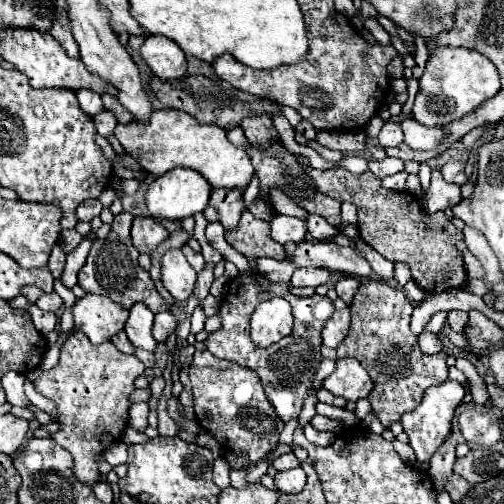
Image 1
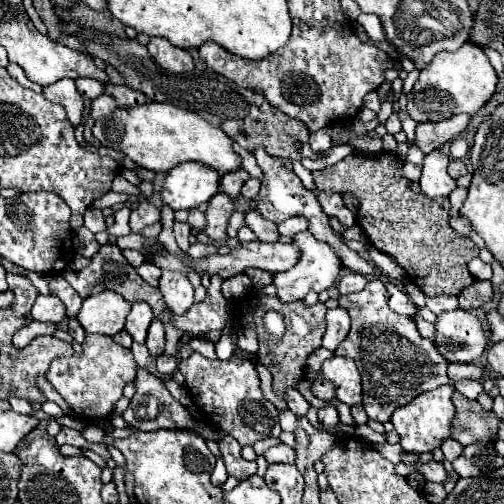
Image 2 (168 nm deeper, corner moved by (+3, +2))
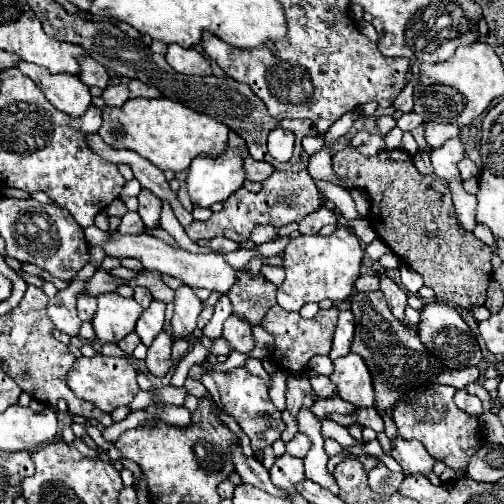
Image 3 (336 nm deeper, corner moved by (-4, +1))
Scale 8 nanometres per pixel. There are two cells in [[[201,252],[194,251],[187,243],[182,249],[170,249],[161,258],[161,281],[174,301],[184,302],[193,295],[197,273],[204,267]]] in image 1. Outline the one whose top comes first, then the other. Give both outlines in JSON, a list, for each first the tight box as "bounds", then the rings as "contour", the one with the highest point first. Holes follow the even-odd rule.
[{"bounds":[182,243,204,273],"contour":[[[187,243],[182,245],[182,253],[186,257],[186,261],[194,268],[196,273],[201,271],[201,267],[204,267],[204,257],[201,252],[194,251]]]},{"bounds":[160,249,197,302],"contour":[[[170,249],[161,258],[160,278],[174,301],[184,302],[193,295],[197,273],[186,261],[181,249]]]}]

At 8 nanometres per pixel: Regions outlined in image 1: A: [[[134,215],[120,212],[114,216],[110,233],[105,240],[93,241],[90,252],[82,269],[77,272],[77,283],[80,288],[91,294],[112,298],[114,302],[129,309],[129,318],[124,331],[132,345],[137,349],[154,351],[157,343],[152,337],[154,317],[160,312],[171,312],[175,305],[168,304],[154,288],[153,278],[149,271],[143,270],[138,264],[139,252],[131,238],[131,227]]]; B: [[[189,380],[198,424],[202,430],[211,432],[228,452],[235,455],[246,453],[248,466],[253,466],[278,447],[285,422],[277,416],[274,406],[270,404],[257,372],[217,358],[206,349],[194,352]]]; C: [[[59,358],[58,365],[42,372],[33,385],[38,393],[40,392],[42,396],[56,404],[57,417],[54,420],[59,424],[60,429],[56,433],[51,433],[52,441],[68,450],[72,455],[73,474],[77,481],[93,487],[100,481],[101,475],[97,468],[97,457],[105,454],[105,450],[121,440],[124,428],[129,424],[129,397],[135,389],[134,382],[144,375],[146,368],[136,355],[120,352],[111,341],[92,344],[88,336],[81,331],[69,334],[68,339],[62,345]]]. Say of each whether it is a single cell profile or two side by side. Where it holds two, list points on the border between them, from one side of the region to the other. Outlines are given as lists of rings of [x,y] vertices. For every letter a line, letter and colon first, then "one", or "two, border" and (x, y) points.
A: two, border (129, 309), (135, 303), (141, 301), (155, 314)
B: one
C: one

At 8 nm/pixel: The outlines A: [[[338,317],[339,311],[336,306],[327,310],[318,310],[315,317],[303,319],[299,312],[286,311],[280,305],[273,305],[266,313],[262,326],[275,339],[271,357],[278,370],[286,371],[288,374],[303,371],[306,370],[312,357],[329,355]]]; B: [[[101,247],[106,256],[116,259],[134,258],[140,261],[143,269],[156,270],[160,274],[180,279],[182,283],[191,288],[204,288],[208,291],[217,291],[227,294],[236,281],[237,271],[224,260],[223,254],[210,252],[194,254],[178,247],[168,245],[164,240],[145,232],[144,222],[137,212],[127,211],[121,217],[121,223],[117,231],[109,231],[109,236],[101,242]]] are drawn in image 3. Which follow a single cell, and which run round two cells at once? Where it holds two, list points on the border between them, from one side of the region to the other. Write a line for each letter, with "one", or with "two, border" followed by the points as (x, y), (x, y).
A: one
B: two, border (117, 231), (122, 233), (144, 232)

